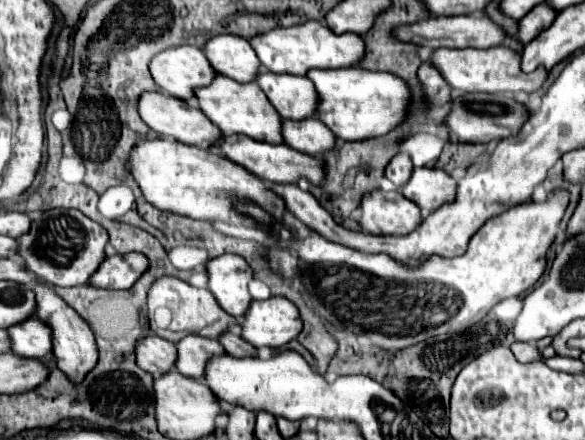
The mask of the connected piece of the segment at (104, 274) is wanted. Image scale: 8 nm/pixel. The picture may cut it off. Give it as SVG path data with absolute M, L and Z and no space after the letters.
M114 255L104 259L104 263L90 277L88 285L96 289L130 289L138 281L142 271L146 271L146 267L148 263L144 255Z

